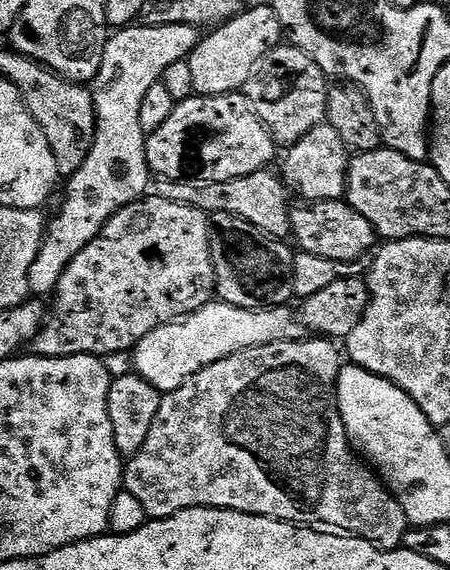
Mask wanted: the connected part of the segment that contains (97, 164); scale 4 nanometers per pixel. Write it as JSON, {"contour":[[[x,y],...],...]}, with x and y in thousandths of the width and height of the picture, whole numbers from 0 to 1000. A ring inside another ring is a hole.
{"contour":[[[327,42],[262,51],[240,68],[224,102],[224,123],[200,149],[211,181],[211,240],[207,256],[180,291],[147,318],[149,346],[131,379],[113,379],[82,460],[64,467],[64,502],[71,521],[111,521],[136,481],[220,414],[220,407],[260,368],[318,349],[327,321],[340,316],[327,288],[327,239],[313,228],[313,172],[322,158],[360,142],[367,123],[384,109],[418,104],[447,68],[444,51],[411,46],[340,46]]]}

